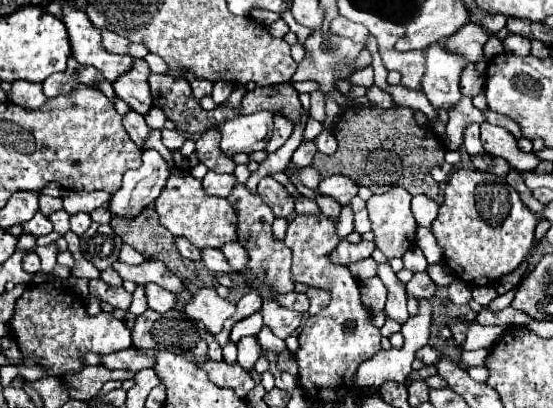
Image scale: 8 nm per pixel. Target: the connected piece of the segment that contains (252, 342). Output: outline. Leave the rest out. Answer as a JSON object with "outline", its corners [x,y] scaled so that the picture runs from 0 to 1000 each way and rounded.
{"outline":[[[441,824],[430,833],[427,848],[430,848],[430,892],[452,912],[459,887],[470,877],[470,843],[463,824]]]}

